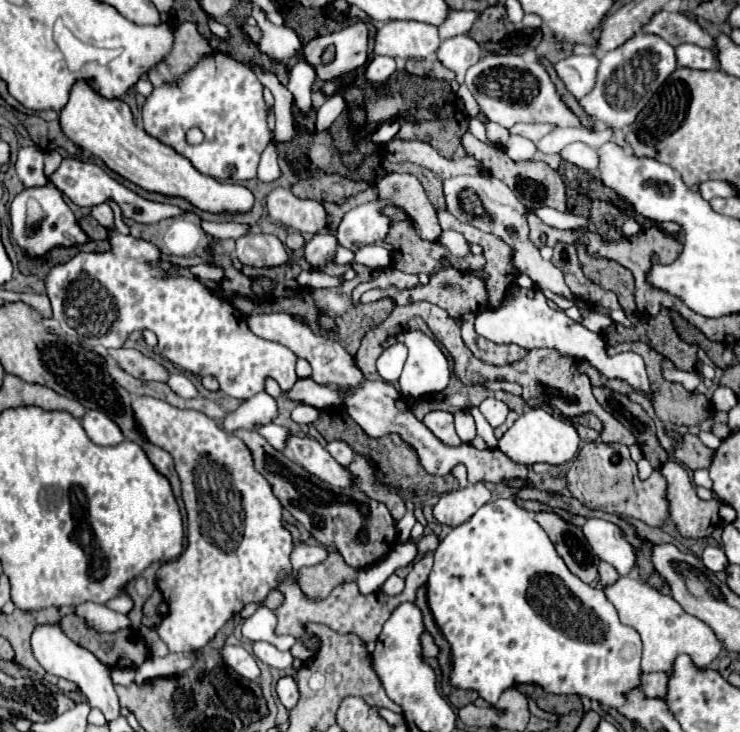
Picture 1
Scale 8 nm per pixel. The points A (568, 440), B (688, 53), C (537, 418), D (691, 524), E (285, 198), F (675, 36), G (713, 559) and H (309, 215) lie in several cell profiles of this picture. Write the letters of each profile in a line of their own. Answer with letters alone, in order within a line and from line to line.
A C
B
D
E H
F
G

